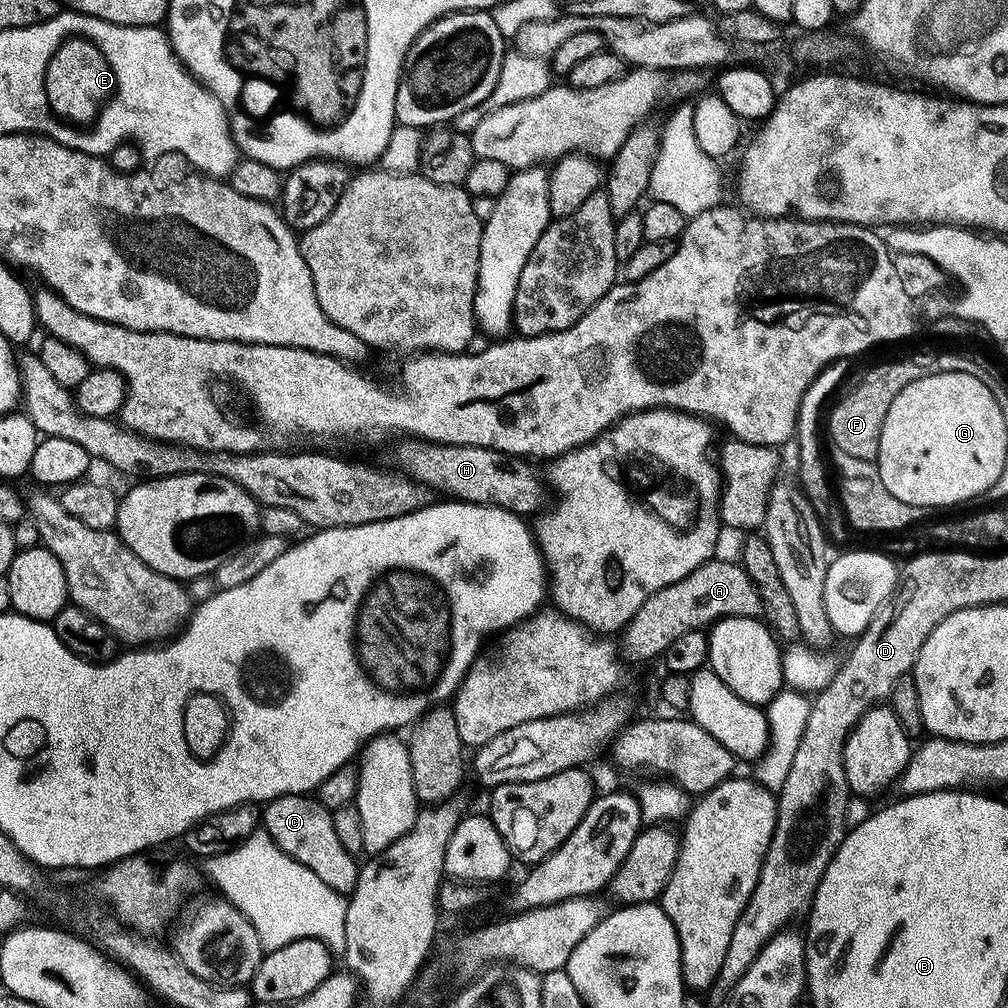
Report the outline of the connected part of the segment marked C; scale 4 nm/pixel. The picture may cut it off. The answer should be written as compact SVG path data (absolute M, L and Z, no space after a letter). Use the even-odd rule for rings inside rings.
M311 795L279 796L267 801L262 808L262 828L277 844L285 856L294 858L302 866L314 870L330 890L341 894L351 894L356 888L358 860L338 842L334 834L332 812L324 809Z

